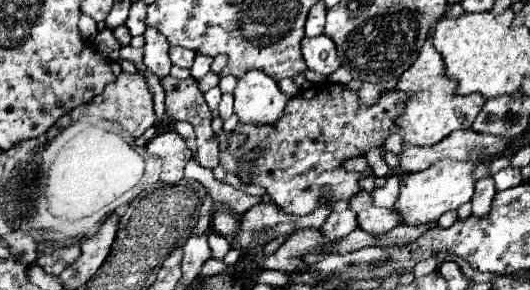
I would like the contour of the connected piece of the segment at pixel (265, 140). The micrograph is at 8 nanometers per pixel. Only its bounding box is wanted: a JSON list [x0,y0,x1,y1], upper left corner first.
[221,81,411,215]

